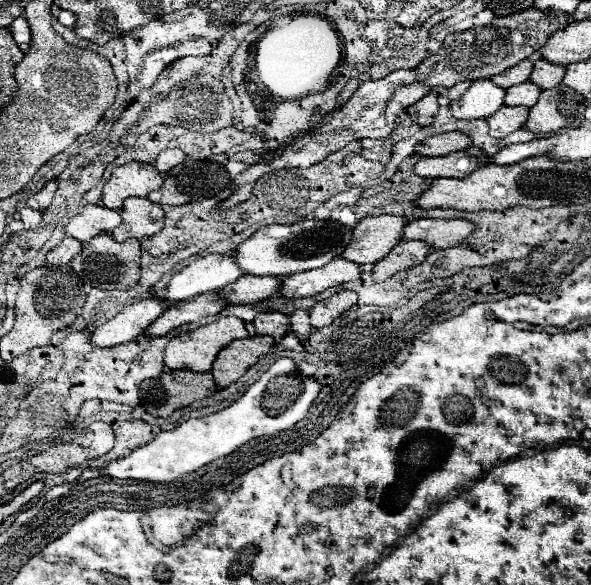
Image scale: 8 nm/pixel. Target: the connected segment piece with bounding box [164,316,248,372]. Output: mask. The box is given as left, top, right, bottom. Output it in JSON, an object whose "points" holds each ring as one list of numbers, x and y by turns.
{"points":[[226,316,226,318,220,318,216,322,210,322,206,326,200,326,196,330,190,330,190,332,182,332,178,336,174,336,166,350,164,350,164,364,170,368,170,370,180,370,180,368,188,368,192,372,208,372,212,368,212,362,216,360,216,354,226,346,230,344,232,340,238,340,238,338,248,338,248,332,244,328,244,322,236,316]]}

